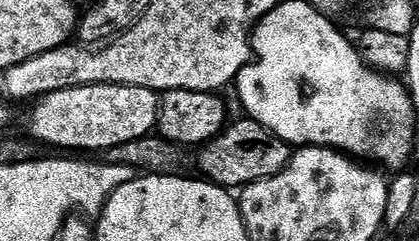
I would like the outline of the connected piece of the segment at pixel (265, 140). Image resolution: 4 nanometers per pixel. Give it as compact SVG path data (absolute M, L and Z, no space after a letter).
M243 116L240 122L234 122L211 141L198 147L198 173L206 181L224 188L242 188L257 180L277 176L287 167L293 153L290 142L281 140L272 130L267 130L250 116Z

